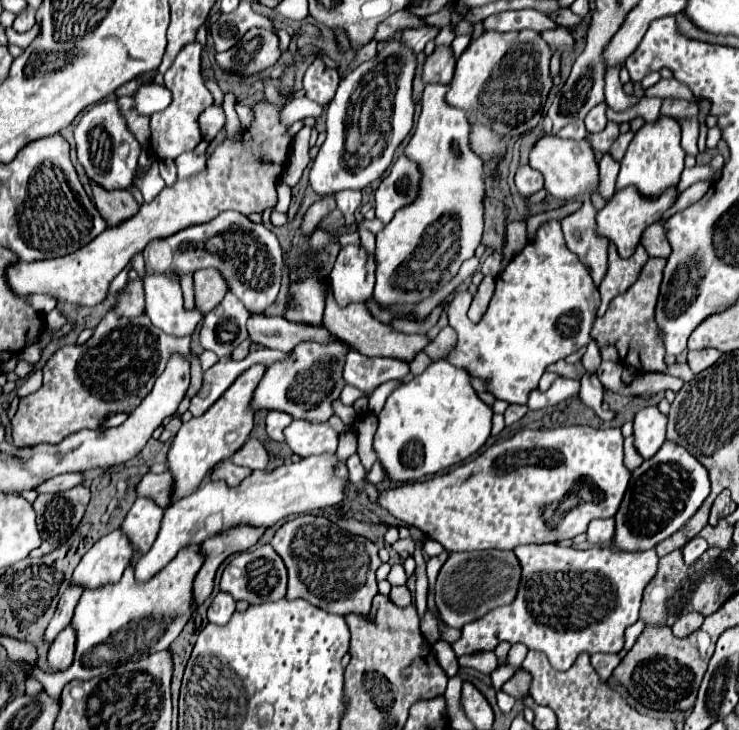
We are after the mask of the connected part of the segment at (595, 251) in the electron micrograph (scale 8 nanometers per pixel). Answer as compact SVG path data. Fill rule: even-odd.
M587 199L579 211L567 215L561 223L565 245L571 253L575 253L587 267L589 273L599 287L601 279L607 273L607 247L609 243L603 237L595 237L591 233L591 225L595 225L595 207Z

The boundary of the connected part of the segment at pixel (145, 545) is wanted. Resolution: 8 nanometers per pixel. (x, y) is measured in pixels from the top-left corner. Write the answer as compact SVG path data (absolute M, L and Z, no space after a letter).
M139 497L135 505L131 507L129 515L125 517L121 529L131 537L133 549L147 553L157 539L157 533L161 529L161 519L163 519L163 509L157 507L155 501L147 497Z

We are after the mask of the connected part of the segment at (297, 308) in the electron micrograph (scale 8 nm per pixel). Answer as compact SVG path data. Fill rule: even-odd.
M303 279L297 283L289 283L289 295L283 317L295 323L319 325L323 317L325 293L327 285L321 279Z

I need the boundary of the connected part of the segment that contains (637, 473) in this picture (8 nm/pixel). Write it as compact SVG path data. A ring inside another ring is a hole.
M665 441L663 447L651 459L643 461L641 467L637 467L631 473L629 489L621 501L619 513L615 515L617 529L615 529L615 537L613 537L613 547L623 549L623 551L645 551L645 549L659 545L663 539L667 539L669 535L679 531L697 513L697 509L707 499L707 495L709 495L707 469L691 453L687 453L687 449L683 449L681 445L677 445L673 441Z

